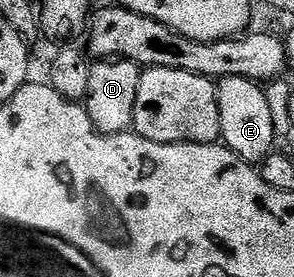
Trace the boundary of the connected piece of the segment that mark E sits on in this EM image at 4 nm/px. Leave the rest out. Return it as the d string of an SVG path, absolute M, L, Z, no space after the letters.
M226 74L218 79L217 108L219 109L219 136L222 145L252 164L262 163L276 149L277 135L273 128L273 115L269 113L269 96L266 89L252 78Z

